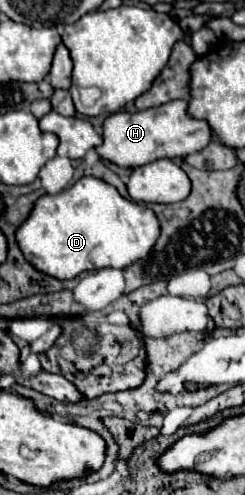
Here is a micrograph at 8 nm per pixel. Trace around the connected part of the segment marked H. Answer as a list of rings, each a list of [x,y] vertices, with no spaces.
[[[173,101],[149,111],[119,111],[103,123],[103,143],[95,149],[101,159],[125,169],[135,169],[157,159],[183,159],[201,151],[211,141],[211,129],[205,121],[187,115],[187,101]]]

